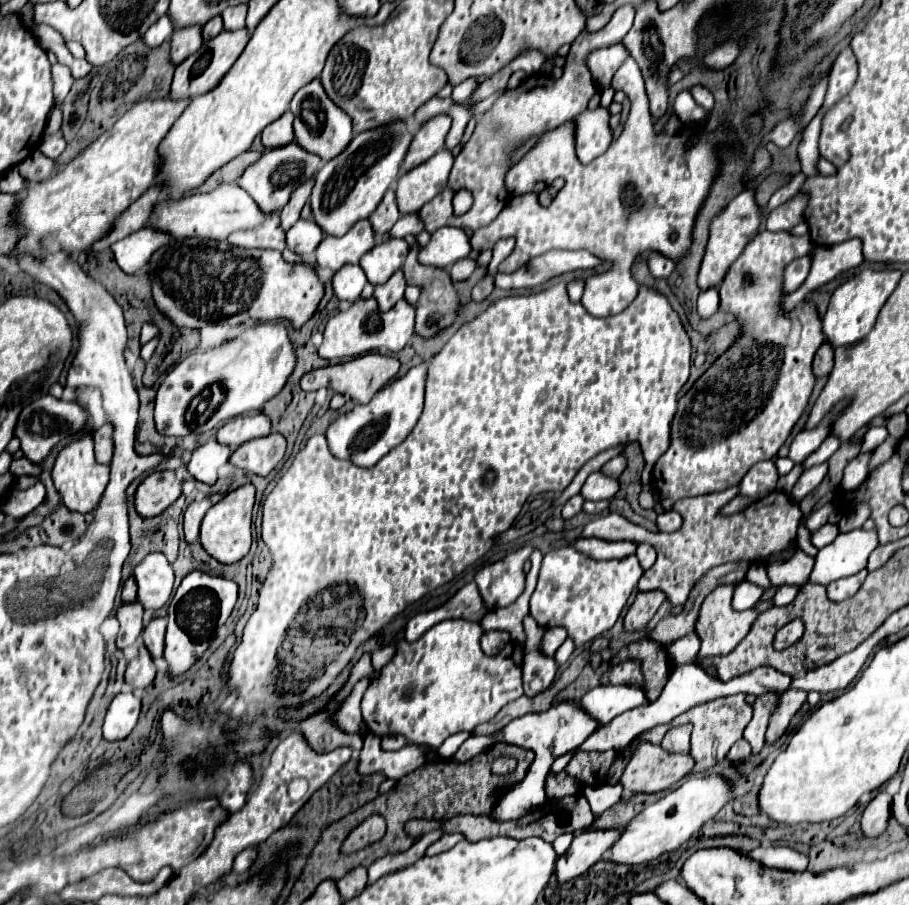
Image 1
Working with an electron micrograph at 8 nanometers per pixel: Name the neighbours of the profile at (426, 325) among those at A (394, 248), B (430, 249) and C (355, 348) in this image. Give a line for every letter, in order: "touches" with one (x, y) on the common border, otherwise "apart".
A: touches (405, 259)
B: touches (428, 265)
C: touches (414, 319)

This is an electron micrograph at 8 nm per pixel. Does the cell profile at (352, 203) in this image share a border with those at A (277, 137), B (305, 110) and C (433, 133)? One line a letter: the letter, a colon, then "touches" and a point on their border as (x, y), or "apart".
A: apart
B: touches (341, 152)
C: touches (405, 152)

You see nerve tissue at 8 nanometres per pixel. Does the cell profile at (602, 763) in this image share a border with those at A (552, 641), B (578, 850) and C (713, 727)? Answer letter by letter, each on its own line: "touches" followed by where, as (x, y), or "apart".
A: apart
B: apart
C: touches (613, 762)

